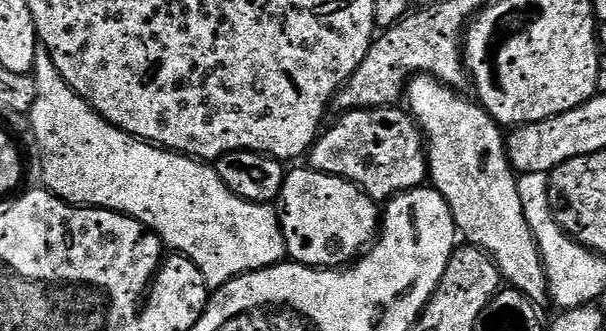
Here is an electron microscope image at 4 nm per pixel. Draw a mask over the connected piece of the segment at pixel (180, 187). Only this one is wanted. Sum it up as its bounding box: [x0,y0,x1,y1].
[28,63,287,290]

